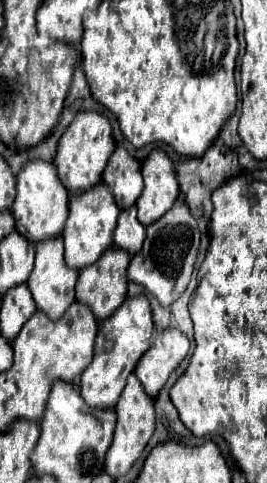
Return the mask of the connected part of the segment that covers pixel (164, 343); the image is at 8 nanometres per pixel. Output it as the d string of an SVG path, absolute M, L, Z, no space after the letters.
M167 328L157 332L153 346L143 354L135 368L135 376L141 378L141 384L151 398L157 398L171 372L185 360L187 354L189 340L181 330Z

